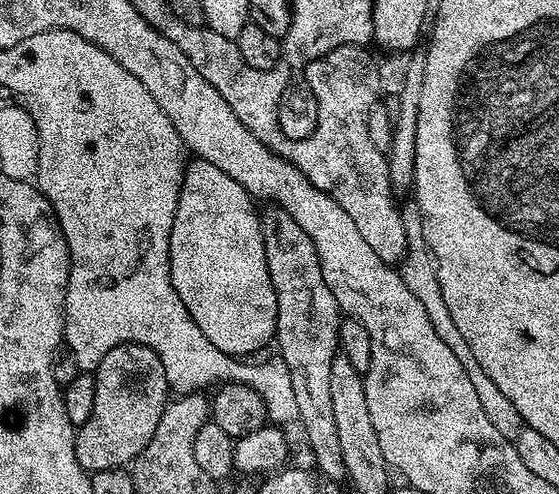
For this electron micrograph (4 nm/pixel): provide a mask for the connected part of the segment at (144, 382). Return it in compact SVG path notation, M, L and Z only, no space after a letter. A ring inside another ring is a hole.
M121 343L116 349L108 349L93 377L96 401L92 405L92 417L77 428L76 461L80 461L87 473L125 468L133 464L144 445L152 441L152 433L156 433L156 425L160 425L160 417L171 398L164 365L160 365L160 357L156 357L152 349L139 343Z

